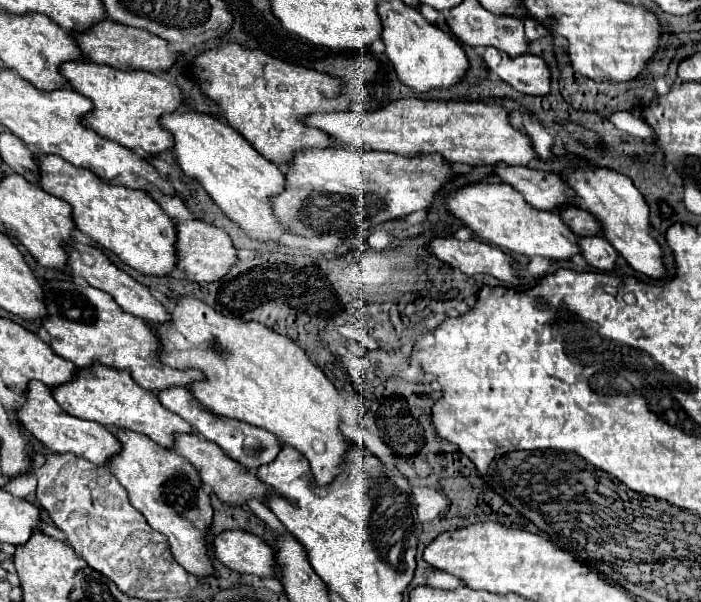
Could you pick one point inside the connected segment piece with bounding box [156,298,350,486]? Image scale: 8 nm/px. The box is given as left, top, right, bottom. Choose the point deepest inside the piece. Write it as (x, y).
(253, 374)

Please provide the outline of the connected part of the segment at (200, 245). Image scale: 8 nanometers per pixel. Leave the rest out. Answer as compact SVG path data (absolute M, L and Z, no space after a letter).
M186 220L178 224L178 270L186 272L188 280L192 282L200 282L200 284L210 284L210 282L218 282L222 276L226 276L226 272L230 272L230 268L236 264L236 248L230 240L230 236L212 226L206 224L202 220Z

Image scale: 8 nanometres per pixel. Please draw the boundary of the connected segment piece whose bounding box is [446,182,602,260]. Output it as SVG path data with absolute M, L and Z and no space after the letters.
M472 184L466 188L456 190L448 202L448 210L462 220L472 232L494 246L504 250L524 254L524 256L544 256L550 260L570 260L572 256L580 254L578 236L602 236L600 222L588 212L578 206L566 206L560 210L560 216L554 212L544 212L530 206L520 192L516 192L508 184Z

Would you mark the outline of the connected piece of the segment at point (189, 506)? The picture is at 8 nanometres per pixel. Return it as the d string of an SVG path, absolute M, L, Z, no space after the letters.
M124 430L116 436L122 442L122 452L108 462L108 470L126 488L130 504L144 514L146 522L154 530L168 536L170 552L186 572L196 578L212 576L214 566L208 558L206 536L208 528L212 526L214 510L194 466L174 450L160 448L158 444L136 432Z

